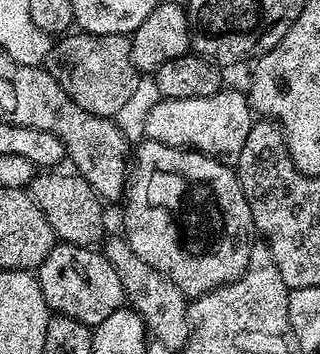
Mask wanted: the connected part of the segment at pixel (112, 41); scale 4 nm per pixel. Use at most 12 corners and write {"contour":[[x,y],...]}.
{"contour":[[63,35],[45,67],[80,110],[117,117],[140,79],[130,36]]}

